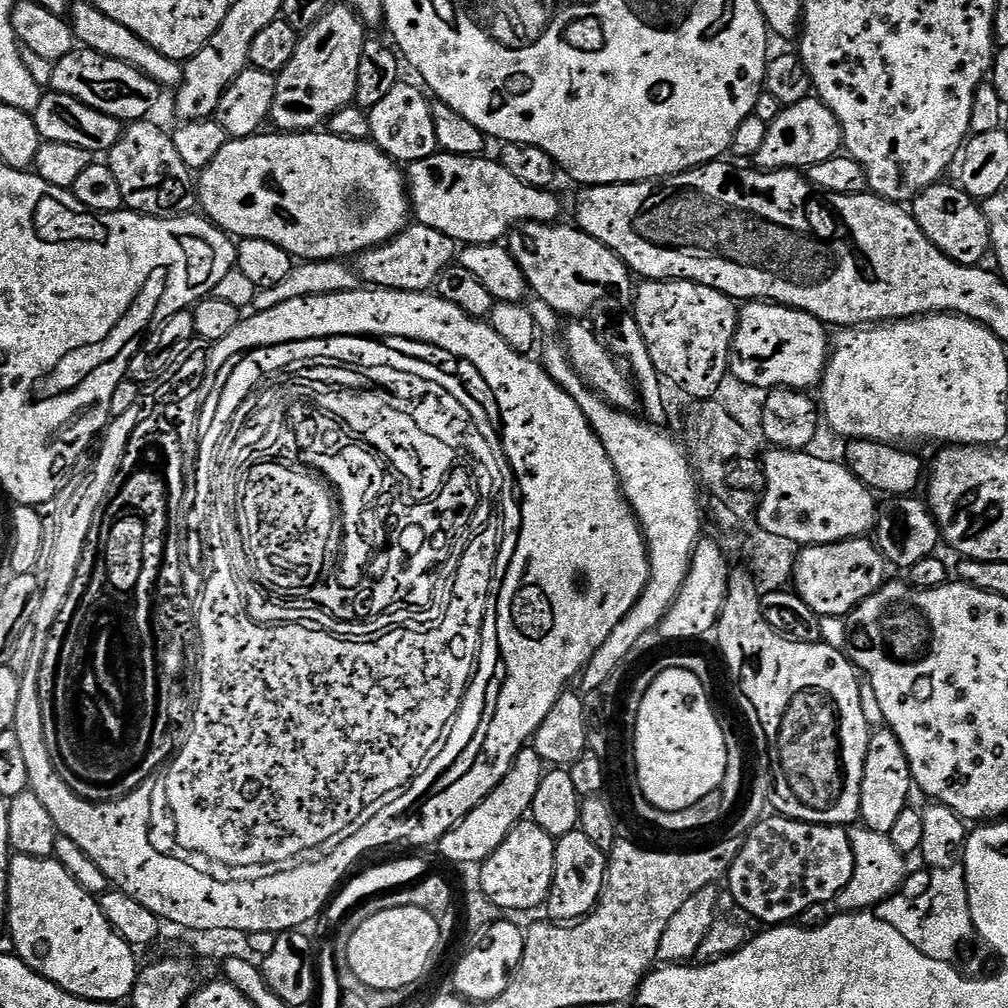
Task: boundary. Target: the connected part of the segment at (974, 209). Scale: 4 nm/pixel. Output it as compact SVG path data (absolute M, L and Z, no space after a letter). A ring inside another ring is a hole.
M955 183L931 184L911 201L910 211L918 226L942 250L959 264L979 265L984 255L992 252L992 234L983 207L972 199L972 195Z

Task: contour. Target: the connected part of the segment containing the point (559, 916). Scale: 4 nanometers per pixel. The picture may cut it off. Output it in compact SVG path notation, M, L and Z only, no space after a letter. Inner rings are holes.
M582 831L571 832L556 840L554 854L554 882L546 901L546 909L553 921L575 922L594 911L604 889L608 857Z

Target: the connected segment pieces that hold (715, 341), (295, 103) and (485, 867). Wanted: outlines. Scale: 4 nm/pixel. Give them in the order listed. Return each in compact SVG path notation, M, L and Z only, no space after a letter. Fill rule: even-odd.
M644 280L641 285L634 292L634 315L658 374L672 379L693 401L713 399L730 372L737 301L689 280Z
M340 2L329 8L328 13L324 15L313 28L307 29L307 31L297 39L294 58L290 58L290 62L276 76L276 93L274 94L274 106L272 107L270 120L273 125L276 123L277 126L280 127L277 129L279 129L281 133L311 132L319 129L321 126L327 125L328 120L335 112L349 107L349 105L355 101L356 91L358 90L358 64L362 62L362 48L366 39L366 33L364 32L366 32L366 25L363 23L358 13L356 13L354 9L348 7L344 2Z
M531 818L521 820L514 826L514 830L510 830L510 834L506 834L506 842L502 842L502 846L498 846L498 850L494 850L494 854L490 854L490 858L486 858L483 864L479 865L480 882L478 882L478 888L505 913L528 912L531 908L541 907L545 903L544 899L540 897L541 830L542 826L538 826L535 820Z

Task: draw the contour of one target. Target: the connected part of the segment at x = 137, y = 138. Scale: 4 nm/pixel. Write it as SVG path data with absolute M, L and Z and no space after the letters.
M152 118L131 121L121 131L116 145L106 153L106 163L110 170L114 170L114 178L122 189L124 208L127 211L168 220L172 216L187 216L197 207L198 184L192 169L186 166L186 162L182 162L171 135L167 131L164 133Z

